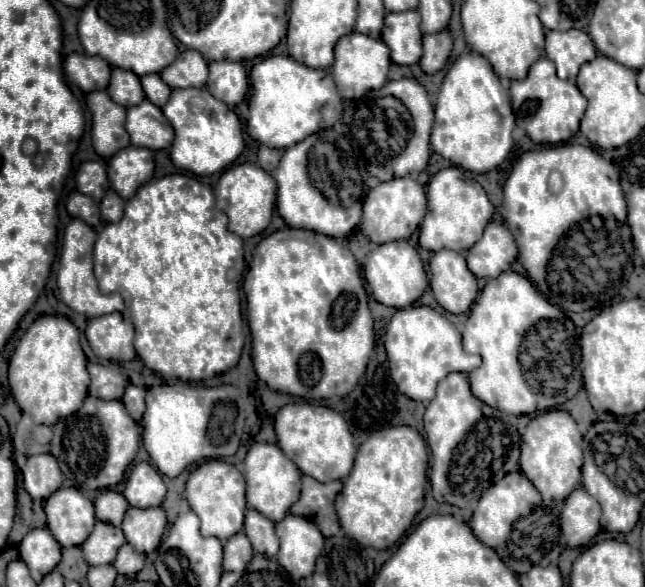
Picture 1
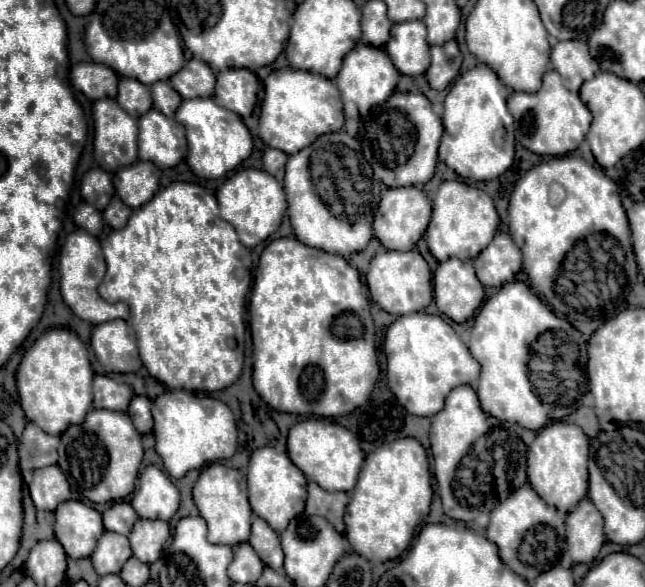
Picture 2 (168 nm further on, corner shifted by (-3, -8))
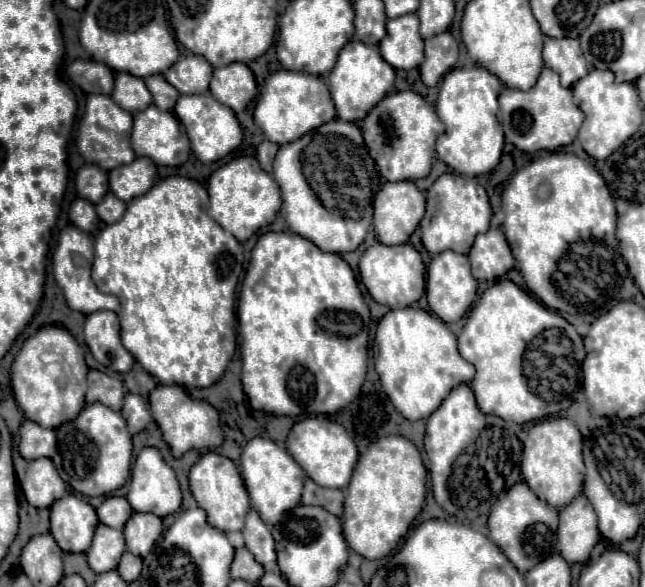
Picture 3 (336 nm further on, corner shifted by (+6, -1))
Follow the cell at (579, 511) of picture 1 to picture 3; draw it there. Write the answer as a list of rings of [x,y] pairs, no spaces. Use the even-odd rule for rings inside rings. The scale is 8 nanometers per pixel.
[[[577,496],[569,506],[559,510],[557,538],[559,552],[569,564],[585,562],[589,558],[601,536],[597,528],[597,514],[585,496]]]

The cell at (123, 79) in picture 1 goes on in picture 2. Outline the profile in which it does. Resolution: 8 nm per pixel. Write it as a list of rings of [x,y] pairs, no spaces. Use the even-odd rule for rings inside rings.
[[[122,77],[120,83],[118,83],[118,97],[116,97],[116,101],[134,119],[138,119],[140,115],[144,115],[146,111],[152,109],[152,97],[150,97],[148,87],[142,85],[140,81],[126,79],[126,77]]]

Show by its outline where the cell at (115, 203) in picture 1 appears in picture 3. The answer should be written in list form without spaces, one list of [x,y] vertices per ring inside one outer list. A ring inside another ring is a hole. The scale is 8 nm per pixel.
[[[107,192],[105,198],[95,206],[99,218],[101,218],[105,224],[113,224],[113,222],[117,222],[117,220],[123,216],[125,208],[127,208],[127,204],[121,202],[113,192]]]

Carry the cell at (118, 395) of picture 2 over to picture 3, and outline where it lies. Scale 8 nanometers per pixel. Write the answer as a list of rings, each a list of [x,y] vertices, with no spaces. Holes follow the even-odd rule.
[[[89,370],[87,376],[87,404],[101,402],[111,410],[121,410],[121,402],[125,396],[125,386],[121,380],[111,378],[99,370]]]

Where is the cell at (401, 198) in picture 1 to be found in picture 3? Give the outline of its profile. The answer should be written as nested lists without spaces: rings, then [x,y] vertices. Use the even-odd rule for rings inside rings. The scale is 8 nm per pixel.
[[[409,180],[405,182],[387,182],[379,190],[375,202],[373,202],[375,214],[373,214],[373,228],[377,238],[383,244],[405,244],[409,242],[409,236],[419,226],[423,214],[425,214],[425,194]]]

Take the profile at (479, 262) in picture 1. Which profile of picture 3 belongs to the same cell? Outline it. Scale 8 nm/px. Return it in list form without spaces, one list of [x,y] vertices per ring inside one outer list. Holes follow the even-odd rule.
[[[499,228],[477,234],[475,244],[469,252],[469,262],[473,268],[473,276],[487,282],[503,278],[515,264],[509,244],[505,242],[505,236]]]

